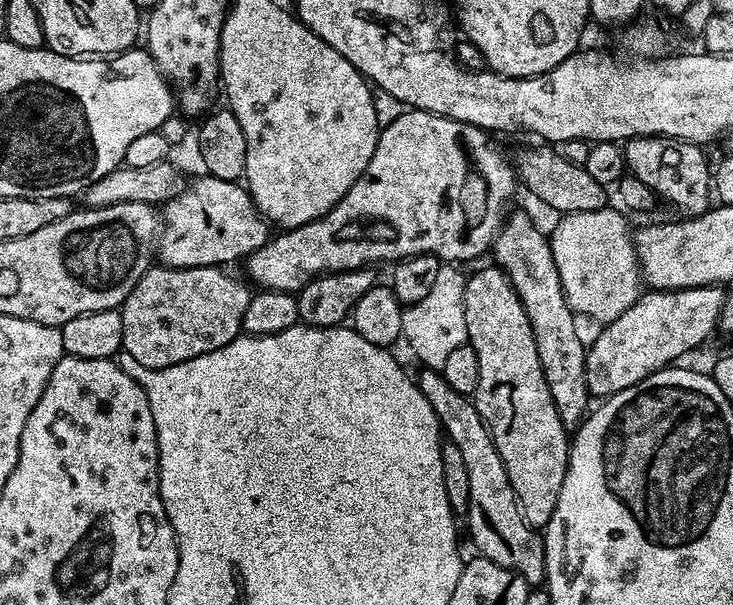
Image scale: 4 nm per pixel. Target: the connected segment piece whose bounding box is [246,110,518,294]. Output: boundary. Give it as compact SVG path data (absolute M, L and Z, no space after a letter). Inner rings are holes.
M406 110L402 118L380 129L370 166L329 212L314 222L277 231L267 244L246 257L247 279L260 290L298 294L320 276L377 266L383 260L399 262L407 256L427 255L437 256L442 262L478 259L491 249L496 235L506 227L506 217L513 207L512 195L518 189L515 167L492 140L495 139L489 133L473 124L433 112Z

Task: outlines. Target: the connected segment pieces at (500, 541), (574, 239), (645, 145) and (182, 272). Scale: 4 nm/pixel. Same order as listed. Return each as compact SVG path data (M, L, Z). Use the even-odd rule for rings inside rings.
M421 367L420 376L415 377L420 393L430 402L440 420L443 435L458 446L464 459L466 470L470 473L470 502L468 503L468 532L472 535L472 544L479 555L490 562L498 562L498 566L506 566L515 570L530 586L545 583L544 574L544 541L541 533L526 523L522 518L522 510L518 506L518 498L514 494L514 486L510 486L510 474L506 474L506 466L502 466L502 454L498 454L498 446L494 446L494 438L486 426L486 422L478 414L475 403L469 397L458 394L458 390L450 390L446 378L437 369Z
M612 206L569 212L557 219L560 221L556 229L550 232L554 266L558 266L558 278L562 278L566 302L581 317L589 316L599 322L617 320L642 295L634 232L631 227L628 229L629 217L620 212L615 212Z
M635 136L623 145L624 157L628 163L627 171L638 182L646 182L646 186L657 196L662 196L666 203L673 204L681 217L700 216L708 211L714 200L714 172L708 168L708 160L704 157L705 149L688 140L675 140L669 136Z
M153 266L138 278L138 286L120 305L118 311L122 318L123 349L130 352L130 361L139 361L152 368L173 368L178 362L198 358L198 354L210 354L210 350L221 348L235 340L242 332L242 318L250 306L253 289L247 279L239 280L231 276L224 266L215 268L169 268Z

